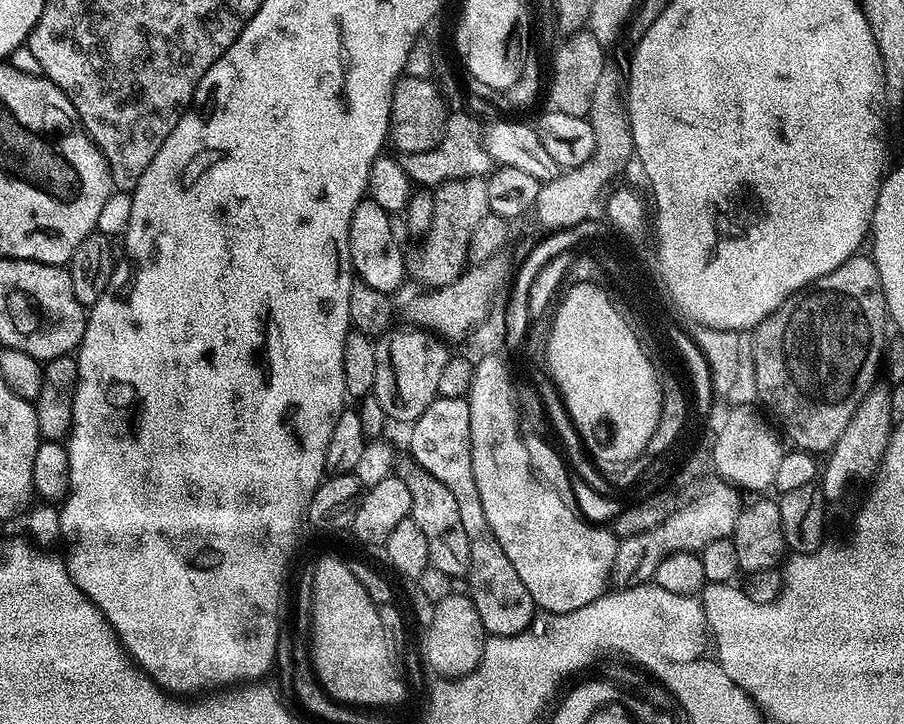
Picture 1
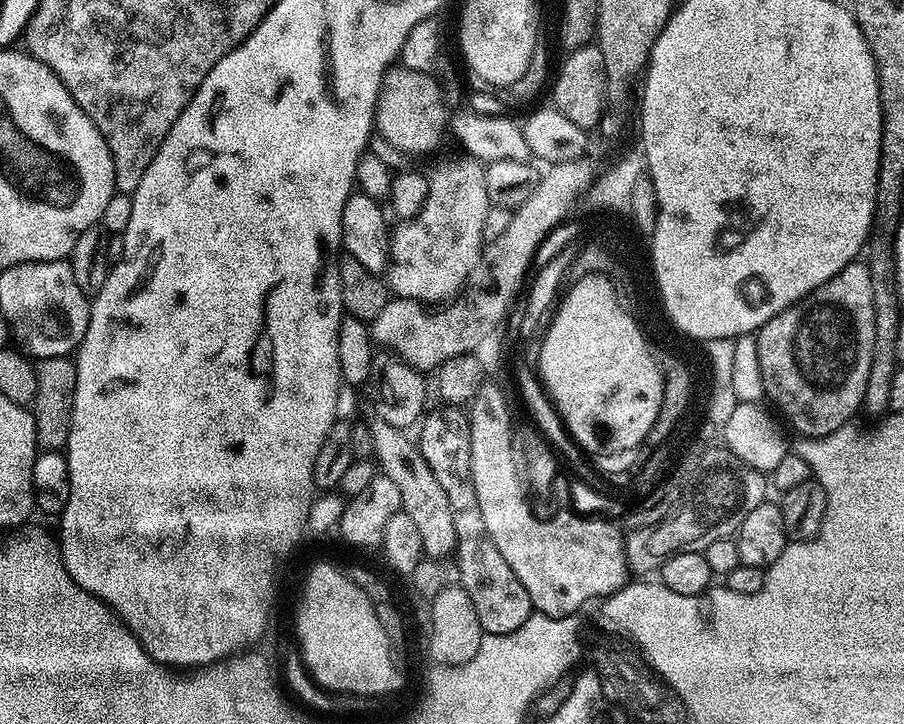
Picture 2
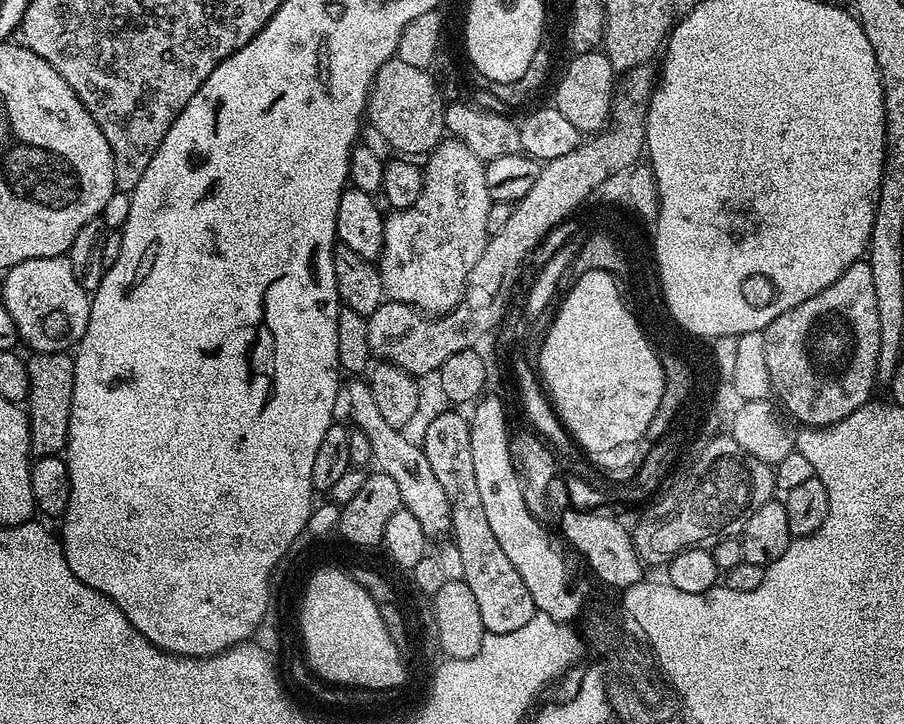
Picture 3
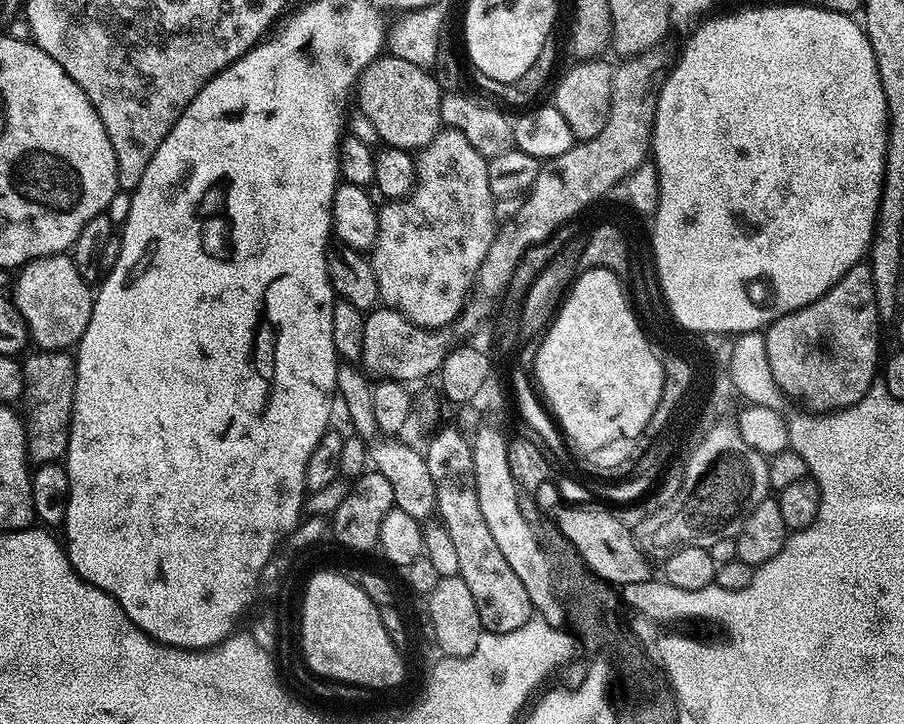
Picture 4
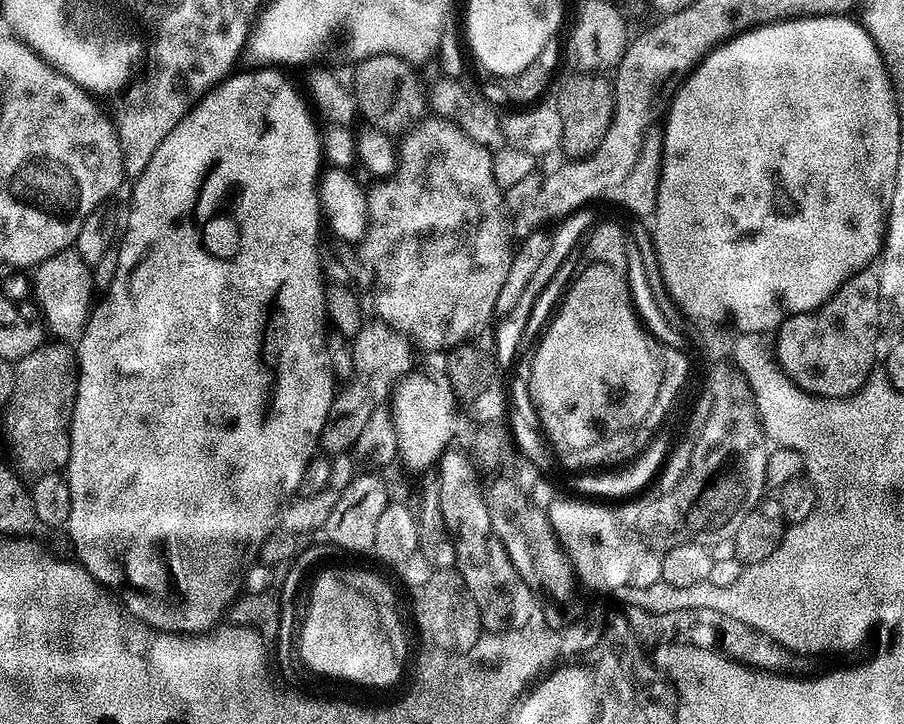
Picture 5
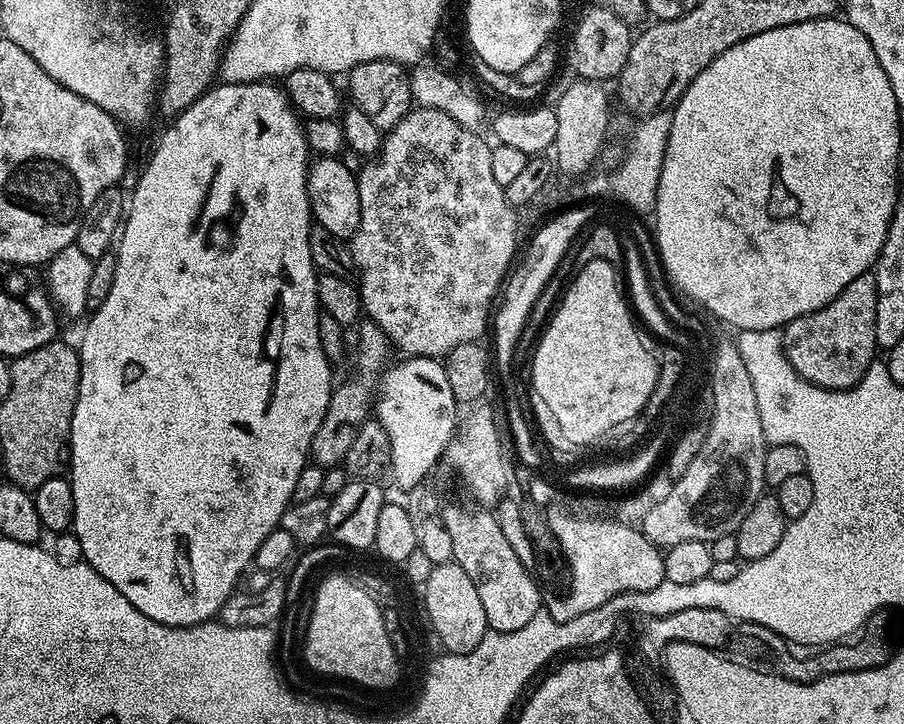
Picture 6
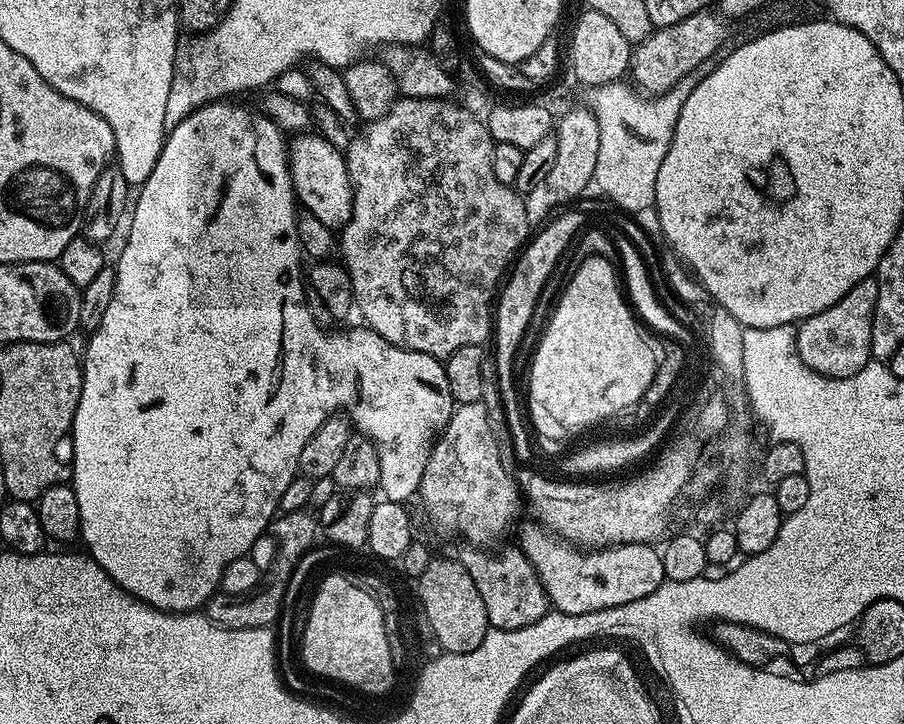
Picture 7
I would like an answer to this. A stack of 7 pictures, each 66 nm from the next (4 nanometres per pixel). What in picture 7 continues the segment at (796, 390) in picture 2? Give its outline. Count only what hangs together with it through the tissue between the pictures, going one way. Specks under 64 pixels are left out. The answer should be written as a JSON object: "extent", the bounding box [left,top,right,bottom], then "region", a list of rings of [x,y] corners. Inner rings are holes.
{"extent":[796,275,878,378],"region":[[[870,275],[862,282],[858,282],[858,286],[854,286],[842,298],[838,298],[834,306],[826,306],[826,310],[799,321],[796,328],[796,352],[802,358],[804,365],[830,378],[850,378],[858,374],[858,370],[862,370],[862,366],[866,366],[872,360],[870,326],[874,322],[874,306],[877,302],[878,282],[875,275]]]}

